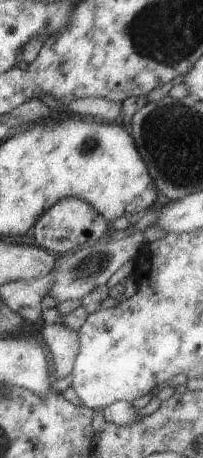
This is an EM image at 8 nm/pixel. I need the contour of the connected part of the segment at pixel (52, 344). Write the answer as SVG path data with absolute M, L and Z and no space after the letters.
M61 323L43 326L41 331L53 355L57 379L71 375L79 351L79 332Z

